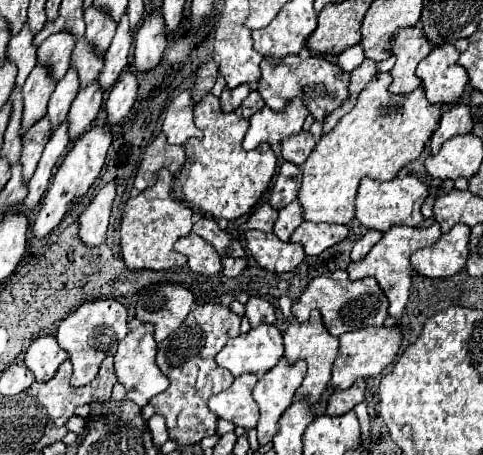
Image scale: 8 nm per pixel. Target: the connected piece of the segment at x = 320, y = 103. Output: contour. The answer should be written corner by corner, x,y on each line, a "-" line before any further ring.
291,54
281,64
273,64
269,58
263,58
261,80
257,90
265,100
265,104
275,112
283,112
293,98
301,98
309,108
309,112
313,114
313,118
317,122
325,122
325,118
347,100
349,82
351,82
351,74
341,70
339,64
333,64
323,58
313,58
313,56
301,60
299,56

